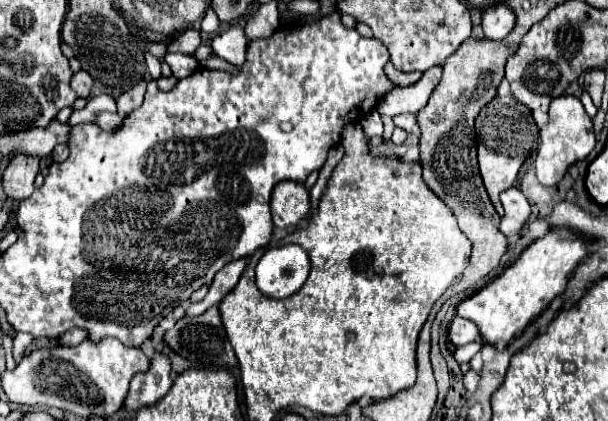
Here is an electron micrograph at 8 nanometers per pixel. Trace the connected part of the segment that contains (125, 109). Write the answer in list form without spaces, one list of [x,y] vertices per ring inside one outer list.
[[[138,83],[138,87],[134,87],[134,91],[122,93],[116,99],[116,107],[118,107],[118,115],[124,119],[126,115],[130,115],[134,109],[138,109],[142,105],[144,99],[144,91],[146,91],[146,83]]]

